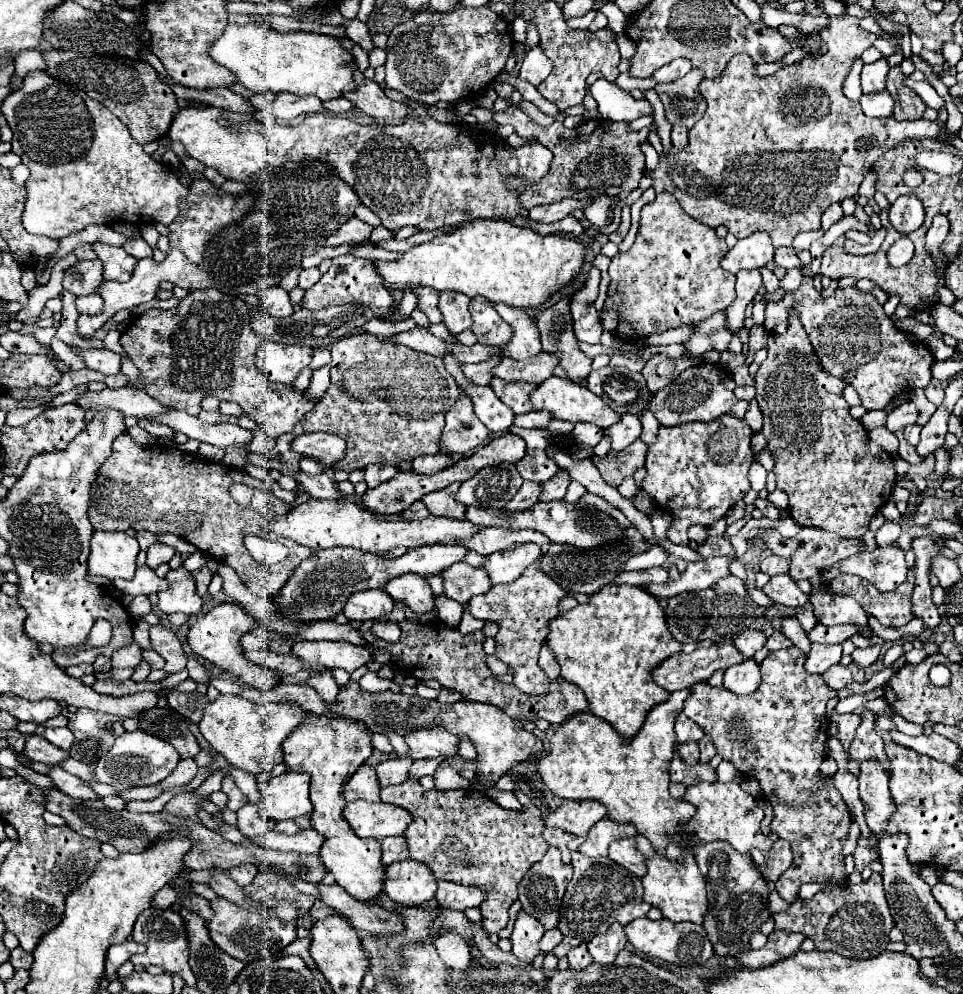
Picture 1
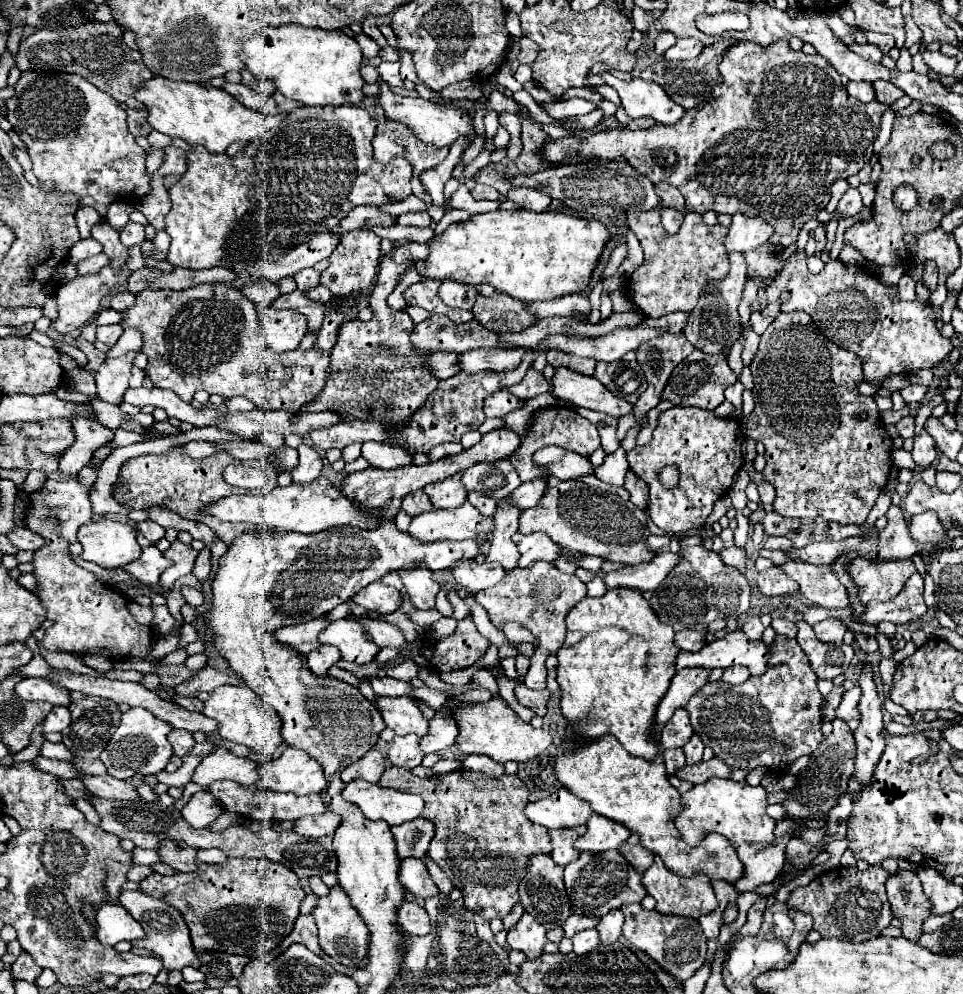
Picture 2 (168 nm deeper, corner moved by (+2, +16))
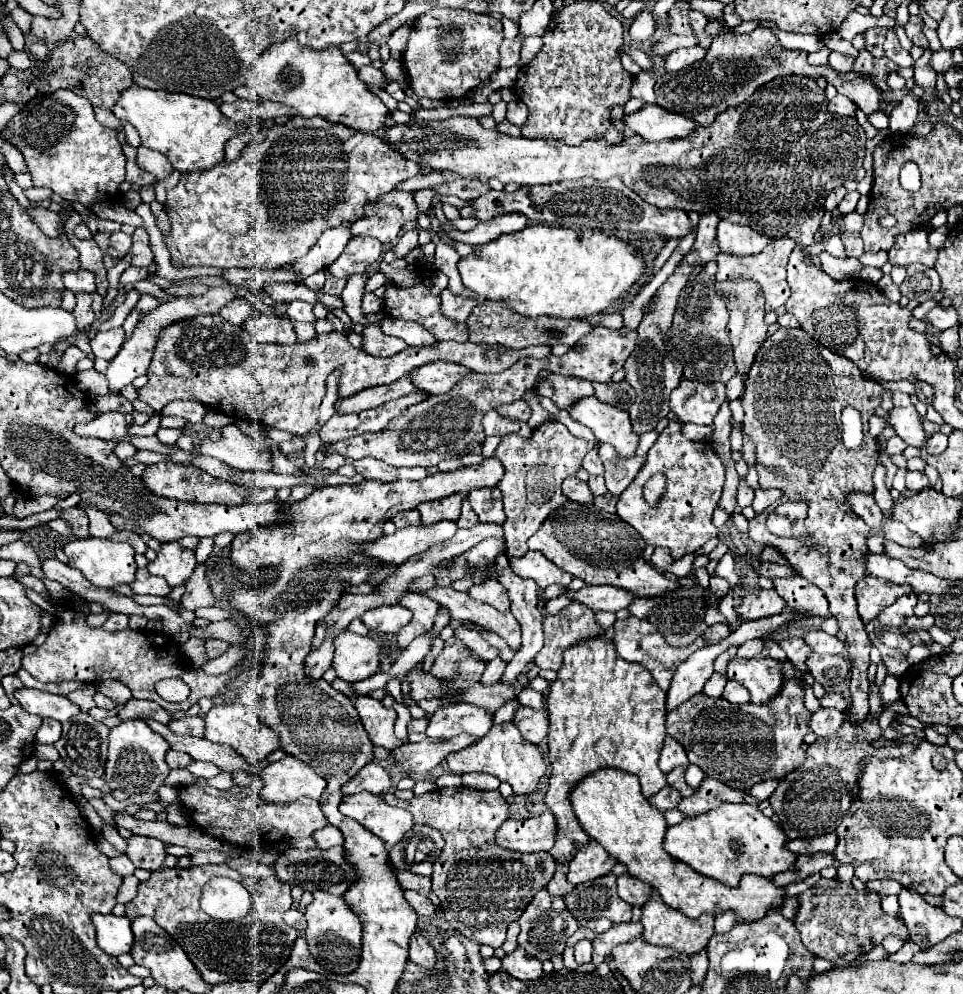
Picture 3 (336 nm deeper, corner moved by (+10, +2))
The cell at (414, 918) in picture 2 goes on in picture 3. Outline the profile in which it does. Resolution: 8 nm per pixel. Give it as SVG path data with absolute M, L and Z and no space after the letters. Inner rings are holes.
M419 932L413 934L413 938L409 942L409 950L411 950L409 958L415 964L419 964L419 966L423 966L427 970L433 968L433 964L435 964L435 950L429 946L429 942Z

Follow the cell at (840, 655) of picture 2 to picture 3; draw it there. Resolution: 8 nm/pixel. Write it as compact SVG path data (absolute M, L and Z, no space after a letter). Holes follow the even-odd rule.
M811 654L807 658L807 668L815 678L815 682L823 684L827 690L841 684L849 676L849 662L841 654L839 656Z

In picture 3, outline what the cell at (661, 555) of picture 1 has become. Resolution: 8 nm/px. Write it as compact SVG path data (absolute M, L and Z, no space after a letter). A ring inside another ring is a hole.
M527 552L521 558L509 558L509 562L511 562L511 568L517 576L531 578L541 588L547 588L549 584L569 586L569 582L573 580L571 574L557 570L557 566L553 566L553 562L549 562L541 552Z

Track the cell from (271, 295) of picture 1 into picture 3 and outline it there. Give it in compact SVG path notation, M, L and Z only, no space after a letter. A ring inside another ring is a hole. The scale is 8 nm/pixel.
M235 298L235 300L229 302L225 308L221 308L219 314L221 314L225 320L241 326L241 324L245 324L245 322L253 316L253 306L251 306L251 302L249 302L247 298Z

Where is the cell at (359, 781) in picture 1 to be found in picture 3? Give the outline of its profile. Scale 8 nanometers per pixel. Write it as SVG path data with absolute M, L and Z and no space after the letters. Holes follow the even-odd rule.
M369 762L367 766L363 766L357 776L353 776L343 788L343 794L357 794L357 792L373 792L373 794L383 794L391 788L391 778L387 774L387 770L377 764L377 762Z

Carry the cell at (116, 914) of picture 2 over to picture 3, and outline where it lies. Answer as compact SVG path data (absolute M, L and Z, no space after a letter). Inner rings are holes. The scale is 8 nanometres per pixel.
M91 914L91 920L97 928L97 946L105 954L119 956L131 950L133 932L131 932L131 920L127 916Z

